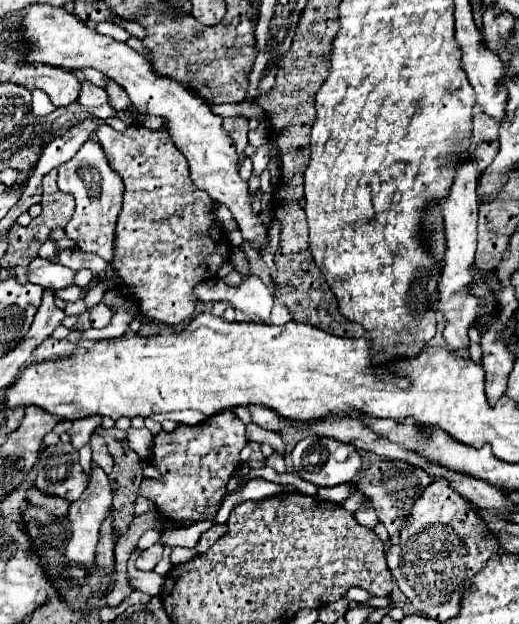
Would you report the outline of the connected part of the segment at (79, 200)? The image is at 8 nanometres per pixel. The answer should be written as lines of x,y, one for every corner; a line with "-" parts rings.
86,141
80,151
58,167
58,189
64,193
72,193
76,199
76,211
66,225
66,233
72,241
78,243
82,251
92,251
100,255
104,261
114,259
114,229
116,219
122,209
122,193
124,183
118,173
106,161
106,155
98,141

